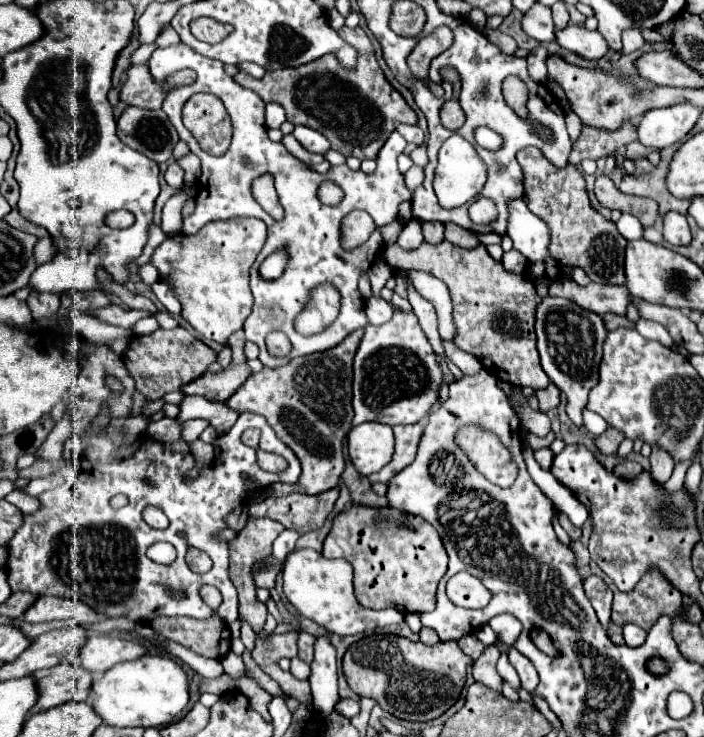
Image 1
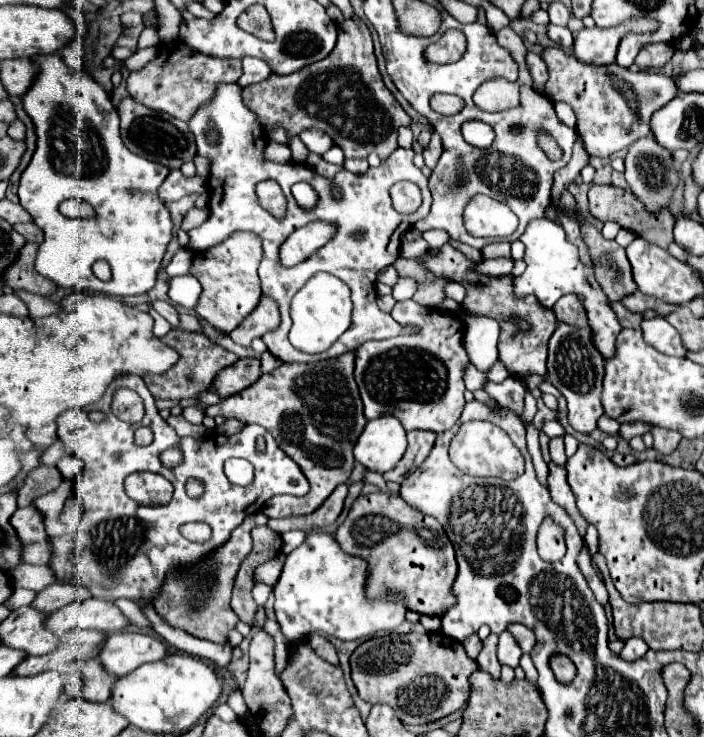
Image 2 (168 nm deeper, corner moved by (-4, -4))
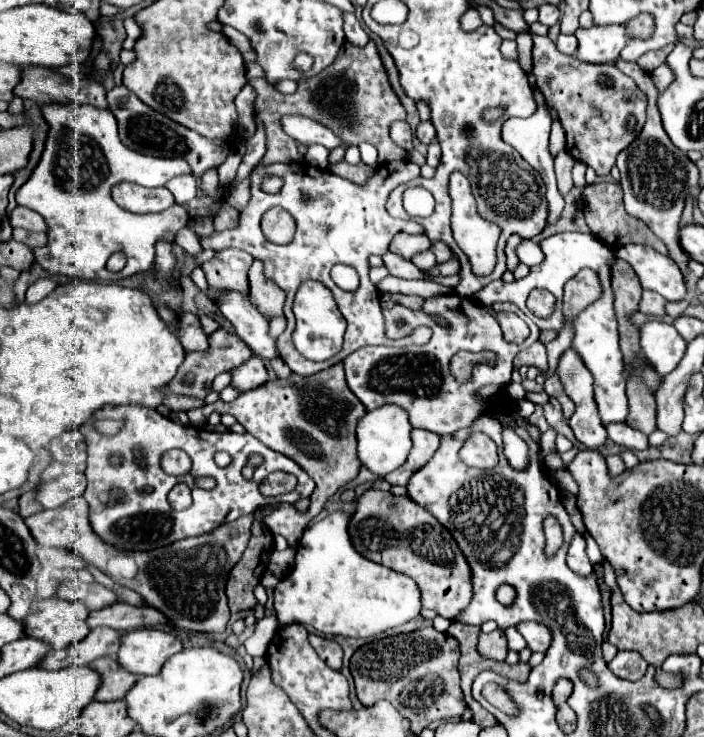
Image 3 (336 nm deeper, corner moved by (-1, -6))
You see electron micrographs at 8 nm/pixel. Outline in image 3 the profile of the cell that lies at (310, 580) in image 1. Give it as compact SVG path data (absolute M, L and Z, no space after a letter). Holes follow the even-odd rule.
M338 510L302 534L290 574L274 588L278 626L298 622L330 636L366 638L406 624L420 614L422 606L416 582L360 556L348 538L348 520L350 516Z

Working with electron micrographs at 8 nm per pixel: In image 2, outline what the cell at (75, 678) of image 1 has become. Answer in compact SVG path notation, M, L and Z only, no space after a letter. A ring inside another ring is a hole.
M87 660L87 662L75 662L75 668L83 672L83 688L81 688L81 698L89 702L107 702L111 698L113 684L117 676L107 672L101 662L97 660Z

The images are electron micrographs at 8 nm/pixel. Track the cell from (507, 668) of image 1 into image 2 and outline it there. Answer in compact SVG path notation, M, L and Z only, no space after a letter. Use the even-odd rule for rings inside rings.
M505 630L499 634L499 660L501 664L509 664L509 666L517 666L521 660L521 646L517 644L517 640Z

